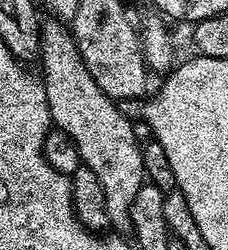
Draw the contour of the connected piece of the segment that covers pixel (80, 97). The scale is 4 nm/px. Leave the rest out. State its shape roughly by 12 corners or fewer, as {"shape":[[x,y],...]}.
{"shape":[[42,20],[53,127],[100,178],[109,227],[133,229],[147,179],[135,125],[88,74],[73,31]]}

